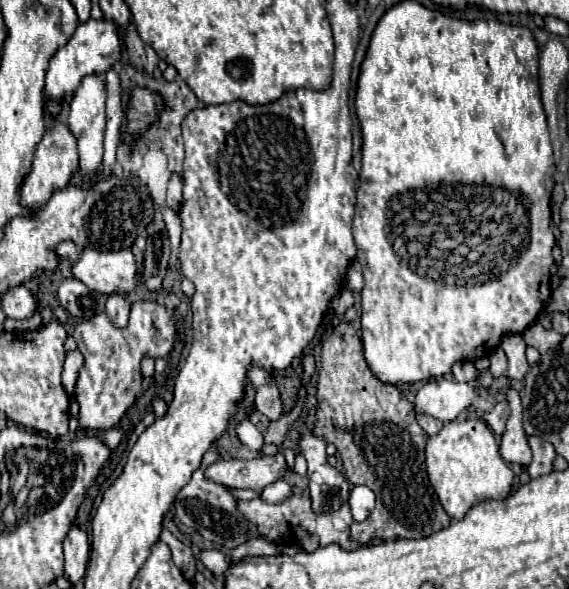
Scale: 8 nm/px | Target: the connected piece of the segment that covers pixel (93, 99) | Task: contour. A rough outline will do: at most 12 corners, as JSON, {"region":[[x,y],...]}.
{"region":[[84,77],[68,111],[84,183],[102,165],[106,83]]}

